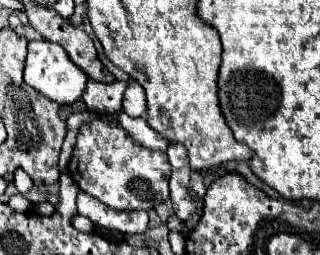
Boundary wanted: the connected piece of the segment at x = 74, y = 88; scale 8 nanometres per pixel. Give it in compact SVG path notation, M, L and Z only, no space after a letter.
M30 41L28 43L28 55L26 55L26 69L24 69L24 81L34 87L38 93L48 97L50 101L58 105L72 105L78 101L84 93L88 77L70 61L66 51L52 43L52 41Z

